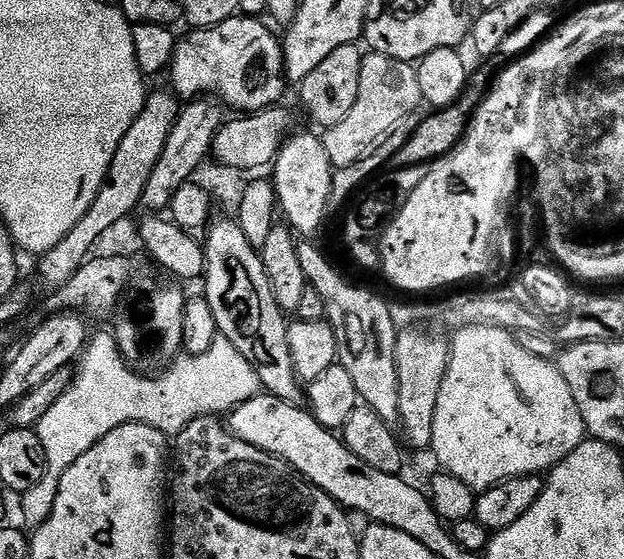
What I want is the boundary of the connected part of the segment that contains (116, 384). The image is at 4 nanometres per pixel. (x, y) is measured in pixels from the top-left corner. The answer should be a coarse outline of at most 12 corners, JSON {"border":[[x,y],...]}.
{"border":[[93,333],[34,427],[48,471],[19,499],[48,519],[66,468],[127,422],[175,436],[261,390],[229,342],[155,377]]}

